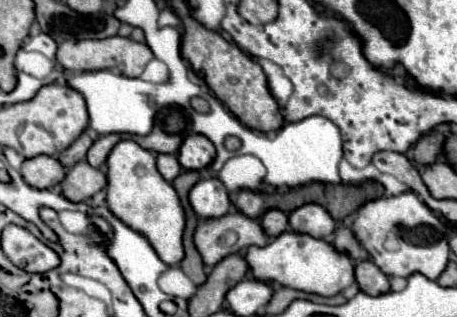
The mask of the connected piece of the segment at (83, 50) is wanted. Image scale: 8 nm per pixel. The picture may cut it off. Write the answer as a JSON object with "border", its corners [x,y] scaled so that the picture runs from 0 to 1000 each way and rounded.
{"border":[[[232,117],[232,123],[153,123],[127,142],[123,192],[149,224],[206,224],[206,218],[241,218],[249,205],[271,205],[276,243],[306,243],[319,199],[337,186],[333,155],[319,136],[302,136],[284,117]]]}

